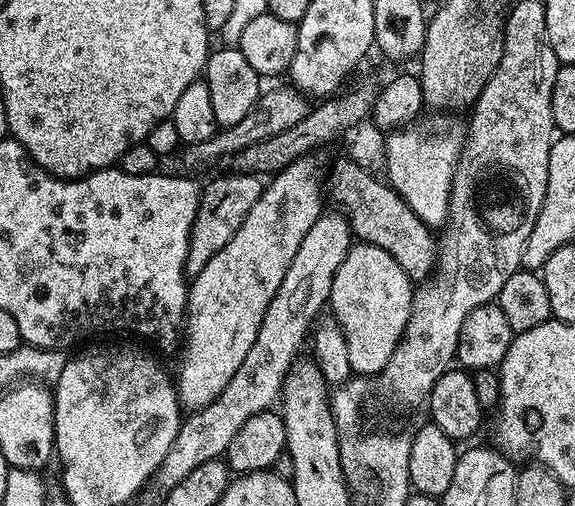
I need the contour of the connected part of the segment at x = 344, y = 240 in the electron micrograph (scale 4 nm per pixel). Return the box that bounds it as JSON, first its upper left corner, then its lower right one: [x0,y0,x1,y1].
[157,214,353,489]

